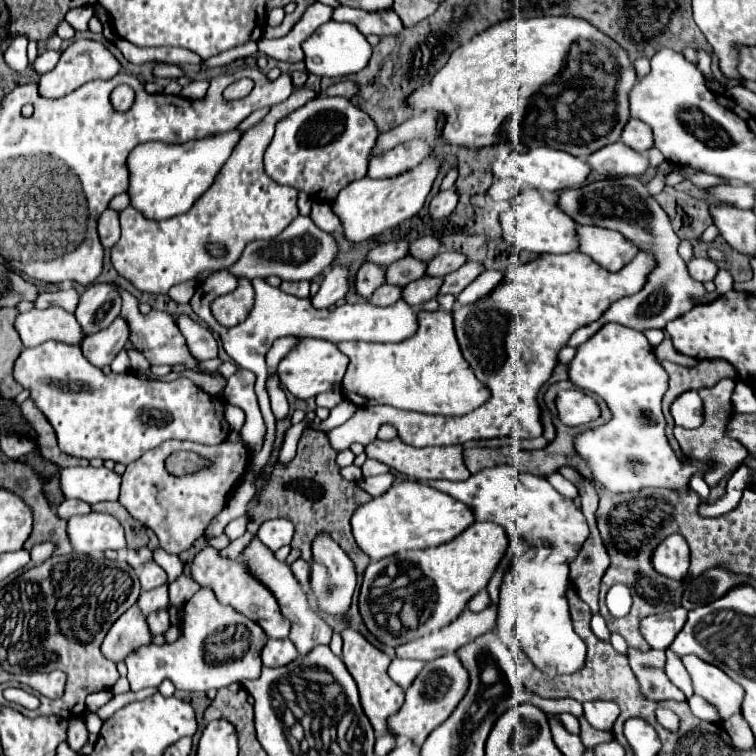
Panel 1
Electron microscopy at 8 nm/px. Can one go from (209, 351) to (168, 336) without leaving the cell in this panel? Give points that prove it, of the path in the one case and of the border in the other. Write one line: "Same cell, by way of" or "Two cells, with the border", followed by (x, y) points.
Two cells, with the border (172, 314), (174, 322), (177, 324), (178, 330), (183, 334), (189, 353), (195, 359), (198, 359), (198, 361)

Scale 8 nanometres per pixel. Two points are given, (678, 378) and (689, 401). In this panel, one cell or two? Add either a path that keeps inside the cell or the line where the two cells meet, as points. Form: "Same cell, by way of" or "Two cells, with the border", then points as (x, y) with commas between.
Two cells, with the border (676, 426), (670, 414), (670, 406), (678, 396), (681, 396), (681, 393), (690, 390), (697, 390), (698, 392)

